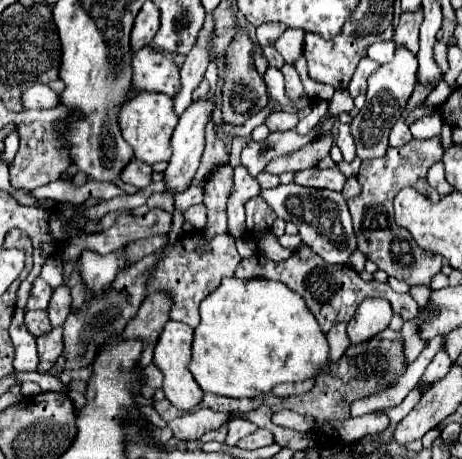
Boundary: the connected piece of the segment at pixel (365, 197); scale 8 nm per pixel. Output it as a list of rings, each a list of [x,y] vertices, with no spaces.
[[[433,136],[427,140],[417,140],[413,138],[401,148],[387,148],[387,154],[383,158],[375,160],[363,160],[361,170],[357,174],[357,180],[361,184],[361,192],[353,198],[347,200],[349,212],[353,216],[353,228],[355,236],[359,240],[359,250],[379,266],[379,270],[385,270],[389,276],[395,276],[403,282],[411,284],[429,284],[431,276],[441,270],[443,258],[439,254],[427,252],[415,244],[411,234],[397,226],[393,222],[393,198],[395,194],[409,186],[421,192],[423,196],[429,196],[431,202],[441,200],[435,188],[427,184],[427,170],[439,162],[443,156],[443,146],[441,146],[441,136]]]

